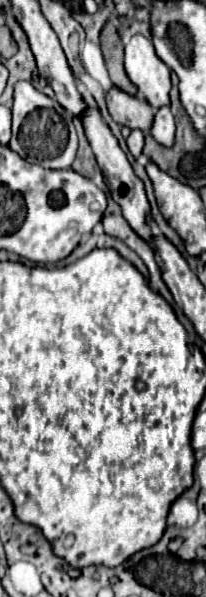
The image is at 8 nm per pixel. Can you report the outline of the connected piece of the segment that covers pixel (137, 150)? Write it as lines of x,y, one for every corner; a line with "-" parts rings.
133,130
133,132
129,134
129,138
127,138
127,148
129,148
129,152
137,158
137,156
141,154
141,150
143,150
143,132

